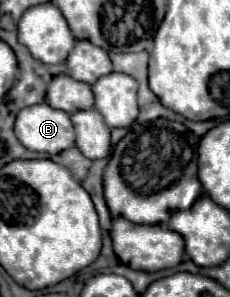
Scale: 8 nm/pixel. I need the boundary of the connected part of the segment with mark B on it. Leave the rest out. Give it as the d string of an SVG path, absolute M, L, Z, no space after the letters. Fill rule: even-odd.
M48 103L24 107L16 117L16 135L20 143L50 157L74 147L74 127L66 111L54 109Z

